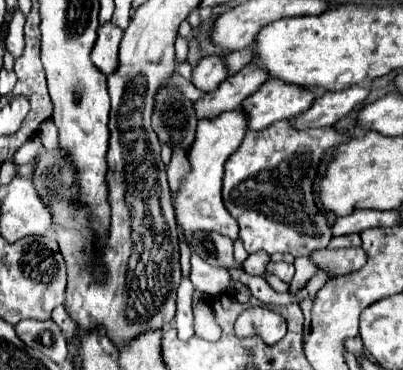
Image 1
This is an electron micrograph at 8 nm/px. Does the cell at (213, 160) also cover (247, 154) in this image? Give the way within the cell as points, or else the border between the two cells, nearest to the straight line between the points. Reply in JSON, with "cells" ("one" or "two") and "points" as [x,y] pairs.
{"cells":"two","points":[[240,237],[237,219],[226,209],[223,202],[223,176],[227,160],[239,149],[250,129]]}

